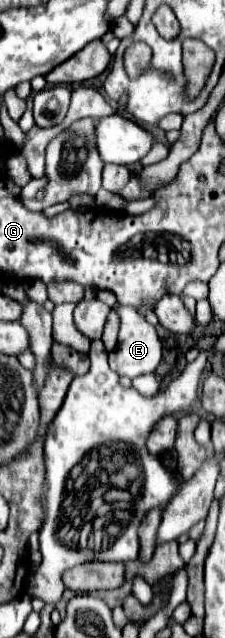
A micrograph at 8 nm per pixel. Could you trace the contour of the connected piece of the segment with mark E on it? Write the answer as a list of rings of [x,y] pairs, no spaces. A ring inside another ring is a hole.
[[[115,303],[113,309],[117,311],[119,315],[119,321],[121,321],[121,329],[119,329],[119,339],[117,339],[117,347],[109,353],[109,367],[119,373],[121,377],[139,377],[139,375],[145,375],[145,373],[153,373],[155,367],[159,365],[161,361],[161,341],[157,337],[157,331],[153,325],[149,325],[145,321],[145,317],[141,313],[137,313],[135,307],[129,307],[129,305],[119,305]]]

